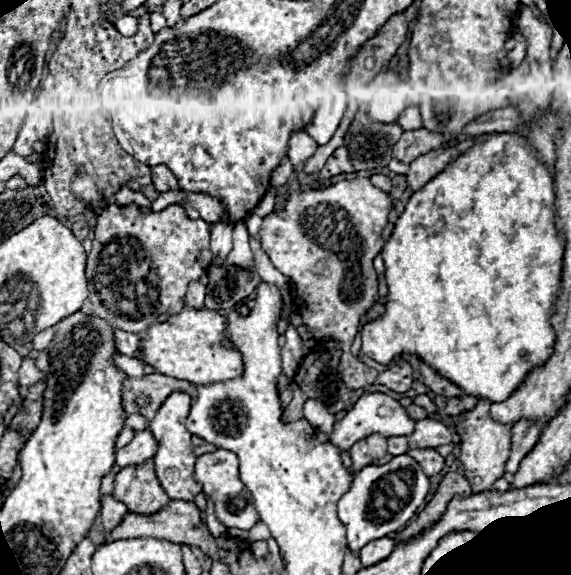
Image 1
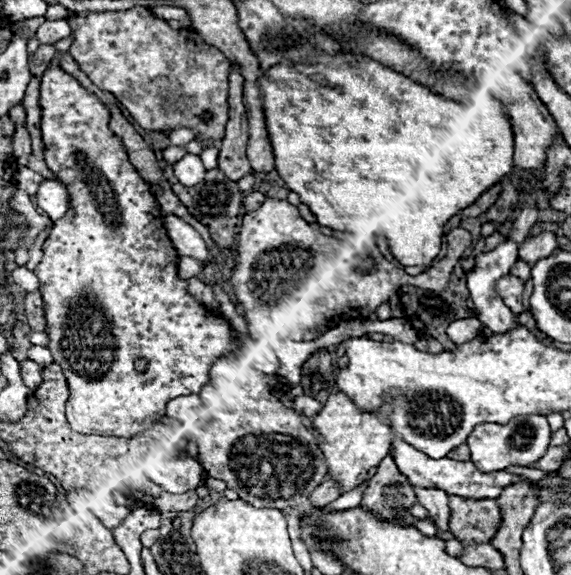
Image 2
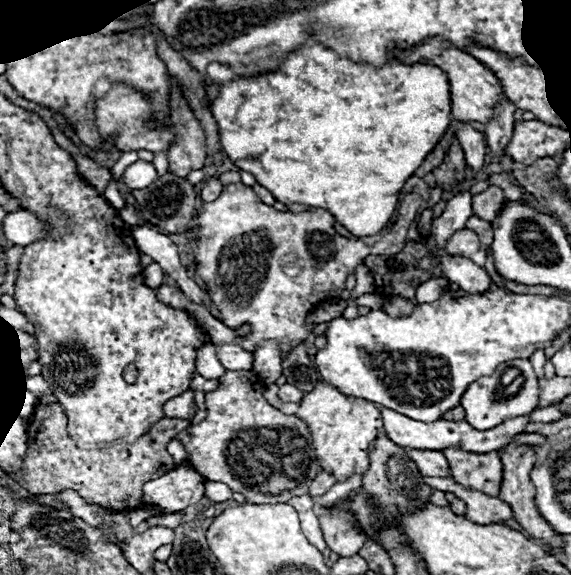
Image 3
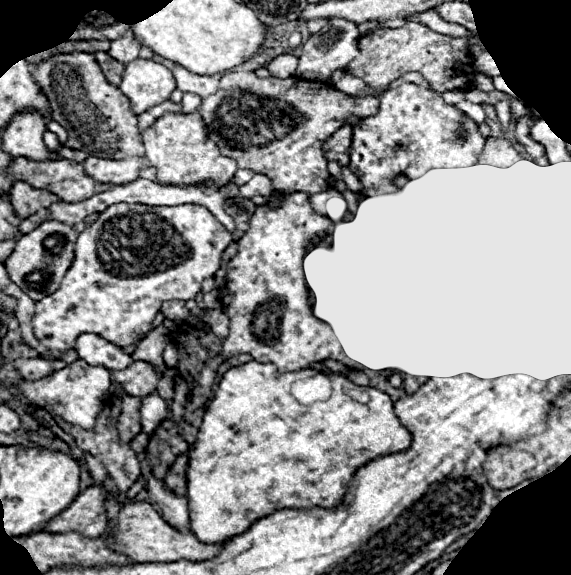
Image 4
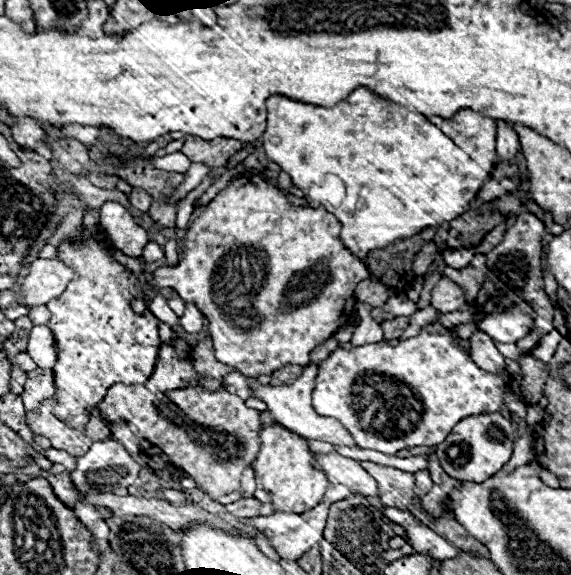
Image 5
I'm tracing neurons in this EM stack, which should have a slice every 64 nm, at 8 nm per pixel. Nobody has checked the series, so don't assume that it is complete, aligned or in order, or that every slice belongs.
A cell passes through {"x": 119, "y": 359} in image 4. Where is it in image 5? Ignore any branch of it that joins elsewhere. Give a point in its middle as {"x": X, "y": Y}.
{"x": 482, "y": 348}

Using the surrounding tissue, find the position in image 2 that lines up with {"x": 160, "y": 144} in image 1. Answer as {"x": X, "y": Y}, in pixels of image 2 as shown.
{"x": 149, "y": 398}

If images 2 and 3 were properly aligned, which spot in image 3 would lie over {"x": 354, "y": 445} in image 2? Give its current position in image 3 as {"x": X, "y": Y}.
{"x": 347, "y": 423}

